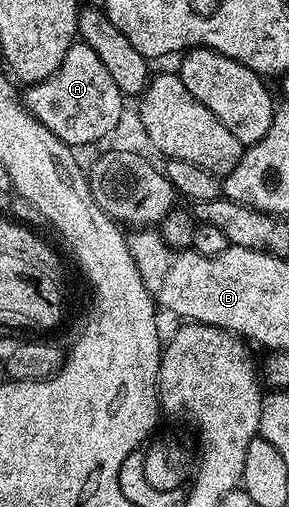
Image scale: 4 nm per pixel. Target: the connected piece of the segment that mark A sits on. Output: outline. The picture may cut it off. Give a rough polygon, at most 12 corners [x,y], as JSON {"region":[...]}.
{"region":[[76,40],[25,104],[66,145],[111,137],[125,108]]}

